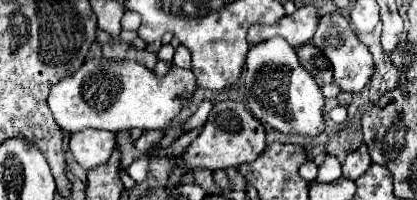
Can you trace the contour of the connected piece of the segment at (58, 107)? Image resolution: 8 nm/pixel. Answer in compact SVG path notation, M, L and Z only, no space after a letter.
M88 59L76 73L64 77L50 91L48 105L62 131L76 133L88 127L106 131L124 129L164 129L174 115L180 113L184 101L192 97L196 77L190 69L174 67L164 77L156 77L150 69L136 61Z

